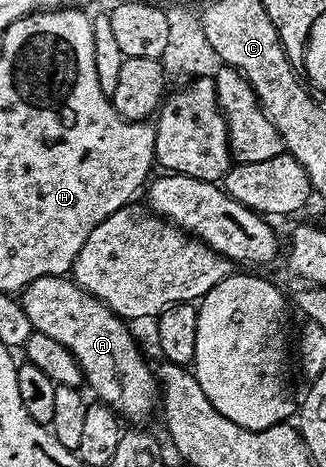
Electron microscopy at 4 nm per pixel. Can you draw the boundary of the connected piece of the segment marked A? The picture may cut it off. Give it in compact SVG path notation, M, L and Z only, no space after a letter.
M69 276L41 277L36 279L20 294L23 311L28 315L30 328L35 333L48 335L48 339L56 339L66 350L77 359L82 368L85 384L90 384L90 389L95 393L101 404L110 406L119 418L130 423L142 423L150 412L157 410L160 405L160 390L155 370L150 369L144 354L138 350L134 337L123 318L118 317L100 299L91 293L85 293Z

